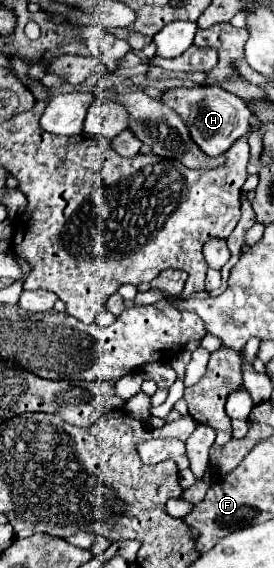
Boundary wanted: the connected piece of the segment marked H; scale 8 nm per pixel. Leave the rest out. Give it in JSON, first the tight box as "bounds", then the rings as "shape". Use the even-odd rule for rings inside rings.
{"bounds":[161,85,249,157],"shape":[[[207,85],[207,87],[177,87],[177,89],[167,89],[163,91],[161,99],[163,105],[173,109],[183,123],[189,129],[191,141],[209,157],[219,157],[223,155],[239,137],[243,137],[249,131],[249,121],[247,121],[247,107],[243,105],[243,99],[227,93],[225,89],[217,85]]]}

